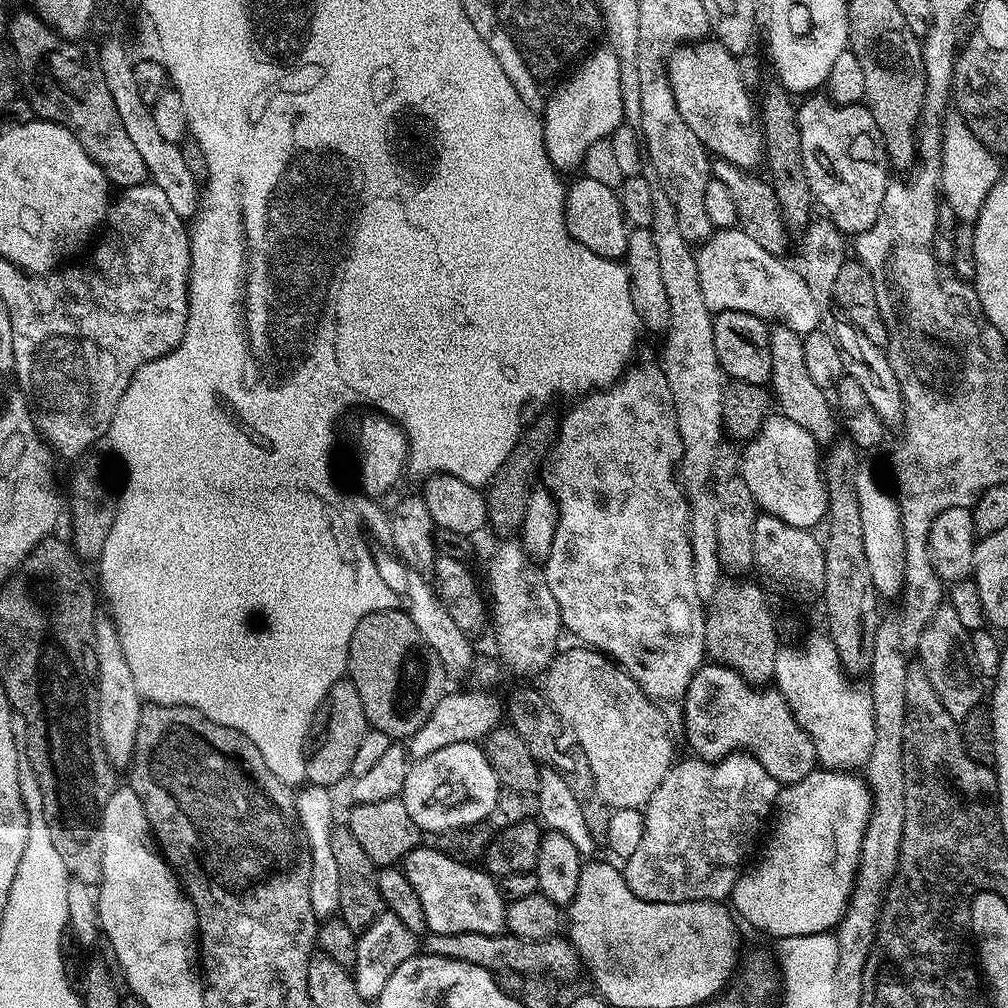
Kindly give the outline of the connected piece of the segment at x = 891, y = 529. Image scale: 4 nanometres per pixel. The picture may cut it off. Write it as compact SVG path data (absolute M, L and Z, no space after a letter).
M863 468L856 470L854 478L861 511L866 562L869 563L870 576L877 595L881 599L892 598L894 600L902 593L905 578L905 539L902 536L899 501L891 491L884 490L870 469Z

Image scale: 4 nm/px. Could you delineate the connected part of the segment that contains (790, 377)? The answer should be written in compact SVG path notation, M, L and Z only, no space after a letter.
M776 326L771 329L768 341L772 351L772 378L770 381L770 392L780 403L779 411L786 419L796 422L802 426L818 442L832 442L837 439L838 416L834 411L833 405L826 397L825 389L819 388L814 380L810 378L810 373L804 361L802 336L797 332L783 326Z

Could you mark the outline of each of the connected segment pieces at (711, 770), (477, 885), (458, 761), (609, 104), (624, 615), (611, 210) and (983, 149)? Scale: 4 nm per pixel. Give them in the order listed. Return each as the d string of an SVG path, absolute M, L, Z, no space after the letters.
M731 752L729 756L724 756L715 762L709 762L699 758L687 759L682 761L681 764L680 761L673 763L672 768L666 774L666 778L662 778L658 790L654 790L654 794L649 798L642 812L644 816L644 833L642 834L641 842L634 854L630 854L622 864L624 880L628 883L628 888L638 898L647 900L649 904L694 902L695 900L727 901L731 897L732 888L736 884L736 879L738 879L742 869L745 867L746 861L744 859L747 858L748 851L752 848L752 843L759 838L760 831L763 830L764 823L768 820L768 815L770 815L770 820L774 812L774 805L778 800L778 785L776 780L770 778L770 774L766 774L766 770L762 764L746 752Z
M421 846L413 850L409 856L404 857L402 871L421 900L429 933L473 932L498 936L505 931L508 918L506 901L500 892L499 883L487 871L470 864L454 862L454 858L442 854L436 846Z
M458 742L450 746L442 746L442 750L434 750L426 759L417 760L409 767L402 799L410 818L414 818L421 833L439 834L451 828L487 821L501 791L498 778L490 766L488 755L485 754L483 747L476 742Z
M607 46L591 52L571 69L573 72L569 74L568 81L553 96L551 93L542 113L544 149L548 161L561 173L568 172L571 168L579 169L590 146L611 137L612 132L625 123L620 60Z
M644 364L641 368L633 367L623 378L615 384L585 395L579 401L580 405L559 423L556 443L550 453L547 487L556 501L558 515L556 517L556 533L546 557L542 571L548 578L548 585L560 607L560 623L577 636L577 641L591 646L607 654L629 676L636 680L636 684L657 705L663 706L664 719L669 725L676 726L682 720L681 701L686 690L694 678L694 674L705 663L704 650L704 621L705 609L694 586L692 577L692 547L688 541L688 501L678 483L678 461L680 459L680 432L671 417L666 418L664 408L669 399L668 382L659 367Z
M583 174L577 176L573 184L567 185L564 194L566 230L574 239L582 242L586 250L594 250L594 254L607 260L619 261L627 250L630 225L624 219L624 204L616 197L617 189Z
M949 113L941 127L939 185L944 202L954 210L957 221L973 223L981 212L982 202L1000 177L993 151L974 135L963 116Z

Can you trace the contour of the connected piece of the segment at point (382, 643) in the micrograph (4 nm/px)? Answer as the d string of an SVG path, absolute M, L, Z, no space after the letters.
M393 606L384 612L366 614L354 626L346 669L347 679L354 682L354 690L362 698L362 710L366 710L369 725L396 742L411 738L426 718L430 718L450 681L438 654L422 638L407 611L400 609L399 612L398 608Z

